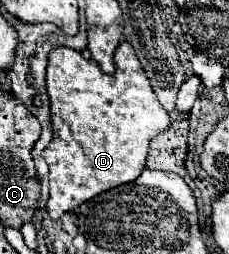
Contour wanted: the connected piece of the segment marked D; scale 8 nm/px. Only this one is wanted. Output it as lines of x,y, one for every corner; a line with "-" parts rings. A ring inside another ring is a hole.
121,42
117,46
113,74
103,74
99,64
93,58
83,56
73,48
51,50
49,64
47,64
47,94
51,100
53,140
43,150
43,158
49,164
47,212
51,220
59,220
63,212
73,210
75,206
91,200
93,196
109,188
133,182
145,168
145,158
147,158
151,138
167,130
171,122
169,114
159,104
149,84
149,78
143,74
137,54
129,42

